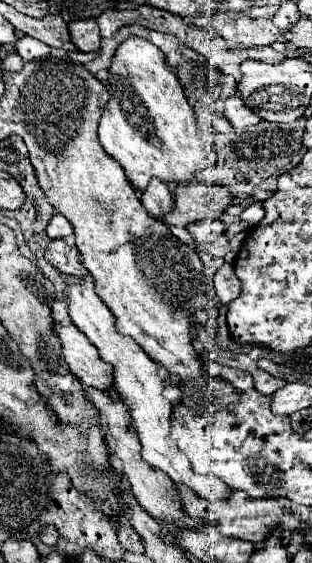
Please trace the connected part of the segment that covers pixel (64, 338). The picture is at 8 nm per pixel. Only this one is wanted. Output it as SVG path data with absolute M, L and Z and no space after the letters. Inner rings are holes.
M55 322L53 334L61 340L61 350L63 350L65 362L69 364L69 370L85 386L95 386L99 390L113 388L111 366L99 358L97 348L87 340L87 336L75 324L63 326Z

